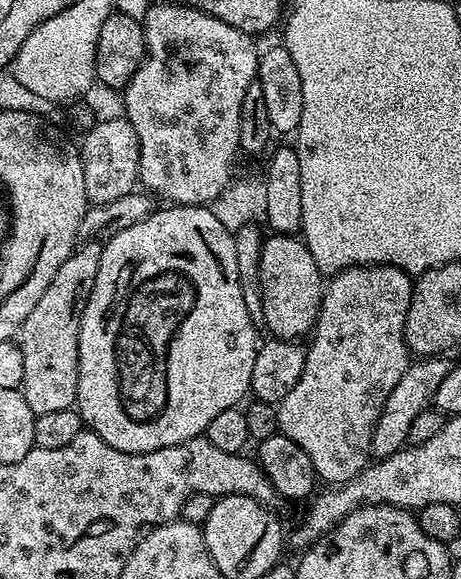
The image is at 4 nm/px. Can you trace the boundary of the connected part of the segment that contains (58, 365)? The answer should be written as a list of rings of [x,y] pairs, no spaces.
[[[100,239],[90,240],[93,241],[85,245],[82,243],[67,258],[67,262],[55,270],[51,286],[43,290],[43,298],[35,302],[35,310],[27,314],[19,333],[23,350],[23,382],[19,390],[23,398],[27,398],[27,406],[31,406],[36,417],[73,408],[77,402],[81,315],[95,286],[95,274],[99,274],[103,247]]]

